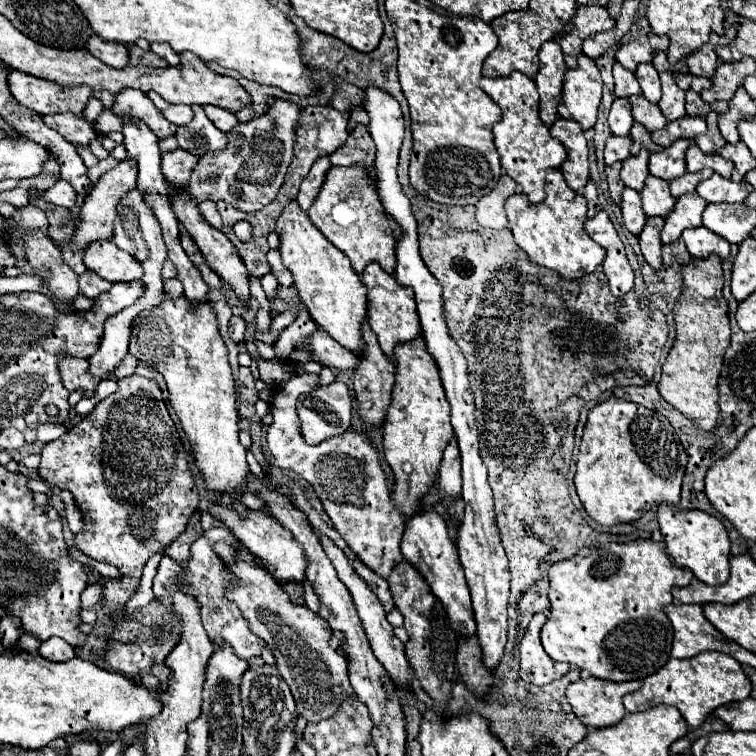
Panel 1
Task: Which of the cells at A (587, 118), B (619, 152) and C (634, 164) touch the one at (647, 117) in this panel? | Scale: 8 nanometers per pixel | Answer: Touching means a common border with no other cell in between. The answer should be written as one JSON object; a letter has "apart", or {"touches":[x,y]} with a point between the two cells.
{"A":"apart","B":"apart","C":"apart"}

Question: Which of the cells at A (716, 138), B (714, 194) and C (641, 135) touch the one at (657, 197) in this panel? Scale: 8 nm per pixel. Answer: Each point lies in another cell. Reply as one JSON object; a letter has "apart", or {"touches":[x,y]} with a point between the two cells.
{"A":"apart","B":"apart","C":"apart"}

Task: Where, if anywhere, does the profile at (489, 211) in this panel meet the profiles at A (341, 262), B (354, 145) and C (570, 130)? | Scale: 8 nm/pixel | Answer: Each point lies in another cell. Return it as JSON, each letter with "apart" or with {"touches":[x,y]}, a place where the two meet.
{"A":"apart","B":"apart","C":"apart"}

